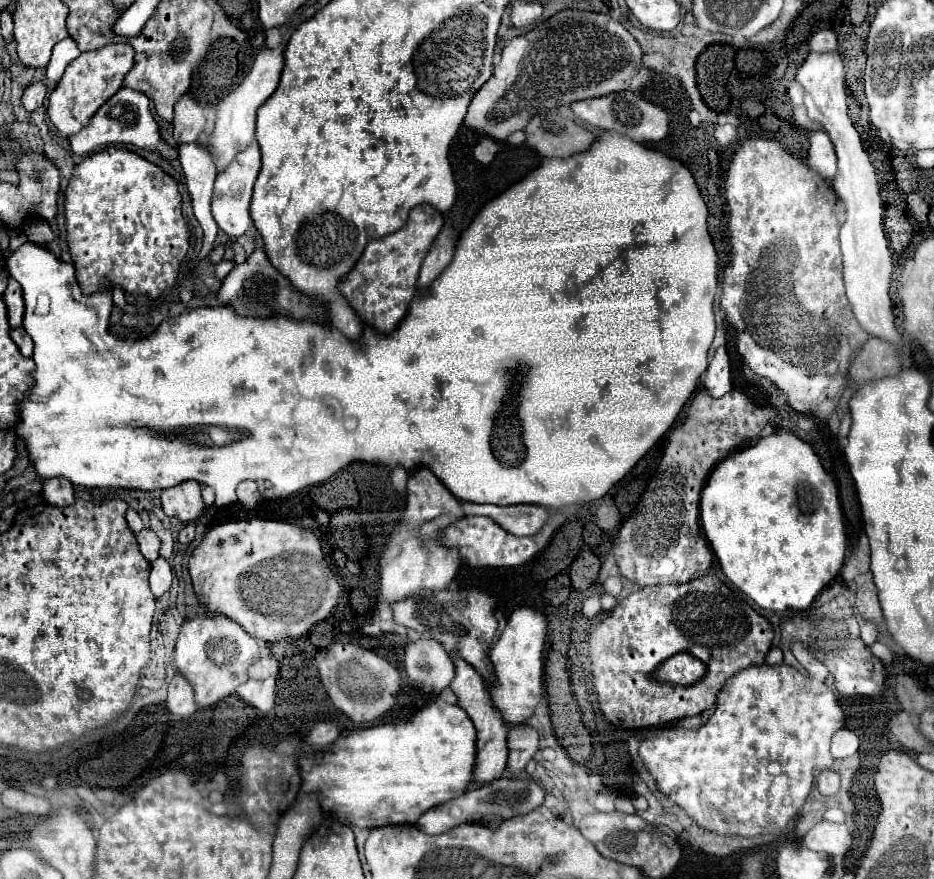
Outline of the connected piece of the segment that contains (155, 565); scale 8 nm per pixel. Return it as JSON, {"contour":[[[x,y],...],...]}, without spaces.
{"contour":[[[158,557],[152,561],[152,571],[150,571],[150,587],[156,597],[164,595],[172,585],[172,569],[164,557]]]}

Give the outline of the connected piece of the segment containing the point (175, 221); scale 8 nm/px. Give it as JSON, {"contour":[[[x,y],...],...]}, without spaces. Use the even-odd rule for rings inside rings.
{"contour":[[[112,145],[78,163],[66,189],[64,217],[84,293],[94,293],[100,285],[122,285],[128,293],[148,293],[156,299],[170,289],[190,237],[180,203],[178,183],[126,147]]]}

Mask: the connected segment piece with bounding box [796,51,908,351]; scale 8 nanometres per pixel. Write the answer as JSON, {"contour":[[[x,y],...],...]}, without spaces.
{"contour":[[[836,51],[832,53],[810,53],[802,67],[796,73],[796,81],[806,89],[804,105],[808,117],[822,123],[830,135],[836,155],[838,155],[838,173],[832,181],[836,195],[846,207],[846,223],[840,229],[840,247],[844,257],[844,283],[846,297],[852,305],[854,317],[870,335],[900,343],[904,351],[908,347],[902,343],[898,329],[894,327],[892,301],[888,295],[890,273],[892,273],[892,249],[884,233],[884,205],[880,199],[880,185],[876,171],[872,167],[870,155],[862,145],[862,139],[848,117],[846,105],[846,85],[844,85],[844,65]]]}

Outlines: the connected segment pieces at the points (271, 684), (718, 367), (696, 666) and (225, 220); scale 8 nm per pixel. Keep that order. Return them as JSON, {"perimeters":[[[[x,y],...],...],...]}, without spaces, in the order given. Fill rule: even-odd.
{"perimeters":[[[[268,677],[264,681],[256,681],[256,679],[248,679],[246,683],[242,683],[236,693],[250,703],[252,707],[260,709],[262,713],[268,713],[274,707],[274,697],[276,697],[276,679]]],[[[718,347],[704,379],[704,387],[712,397],[722,397],[732,389],[730,381],[730,357],[724,347]]],[[[676,653],[662,661],[652,673],[656,681],[670,685],[694,685],[704,675],[704,663],[688,653]]],[[[252,141],[216,177],[214,195],[212,195],[212,215],[218,223],[218,227],[232,237],[240,237],[248,229],[248,225],[252,223],[250,221],[250,199],[252,199],[252,187],[254,187],[258,173],[260,173],[260,147],[258,147],[256,141]]]]}

